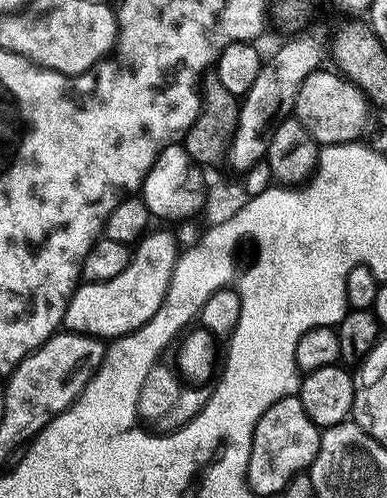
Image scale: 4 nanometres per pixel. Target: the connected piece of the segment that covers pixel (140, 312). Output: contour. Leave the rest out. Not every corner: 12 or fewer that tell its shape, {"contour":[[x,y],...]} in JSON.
{"contour":[[150,230],[111,281],[82,282],[64,330],[112,341],[163,305],[179,246]]}

